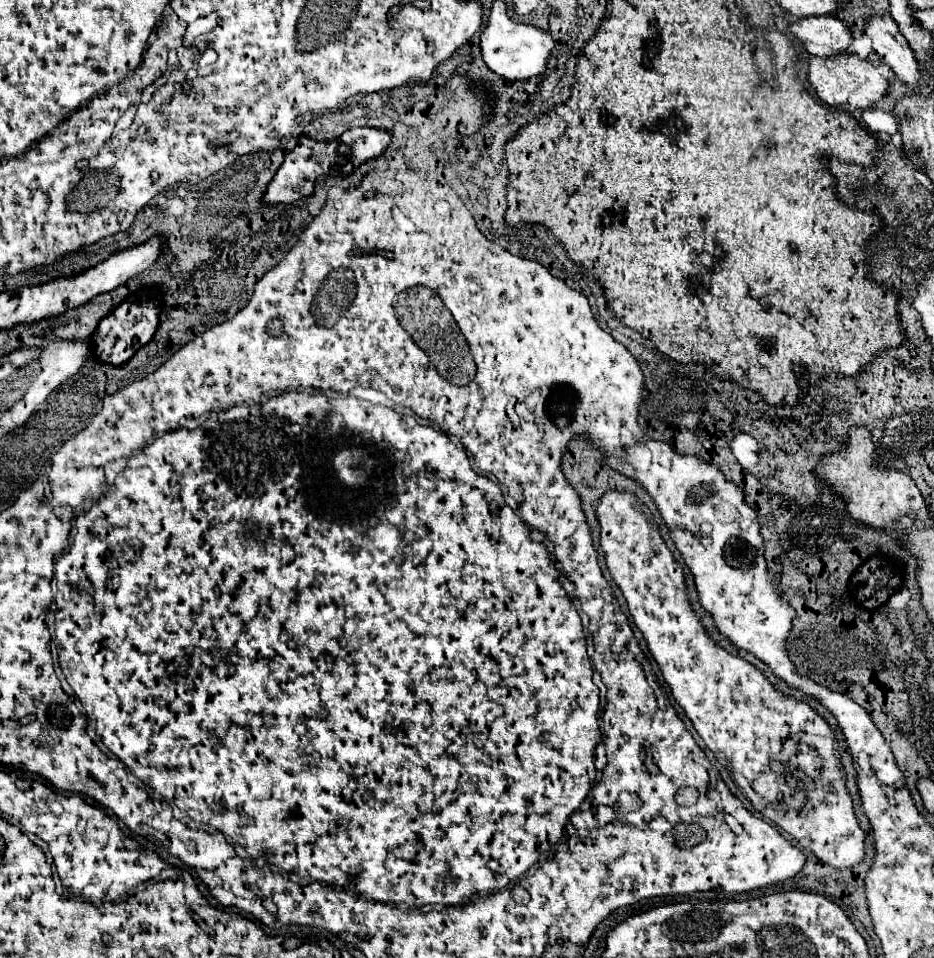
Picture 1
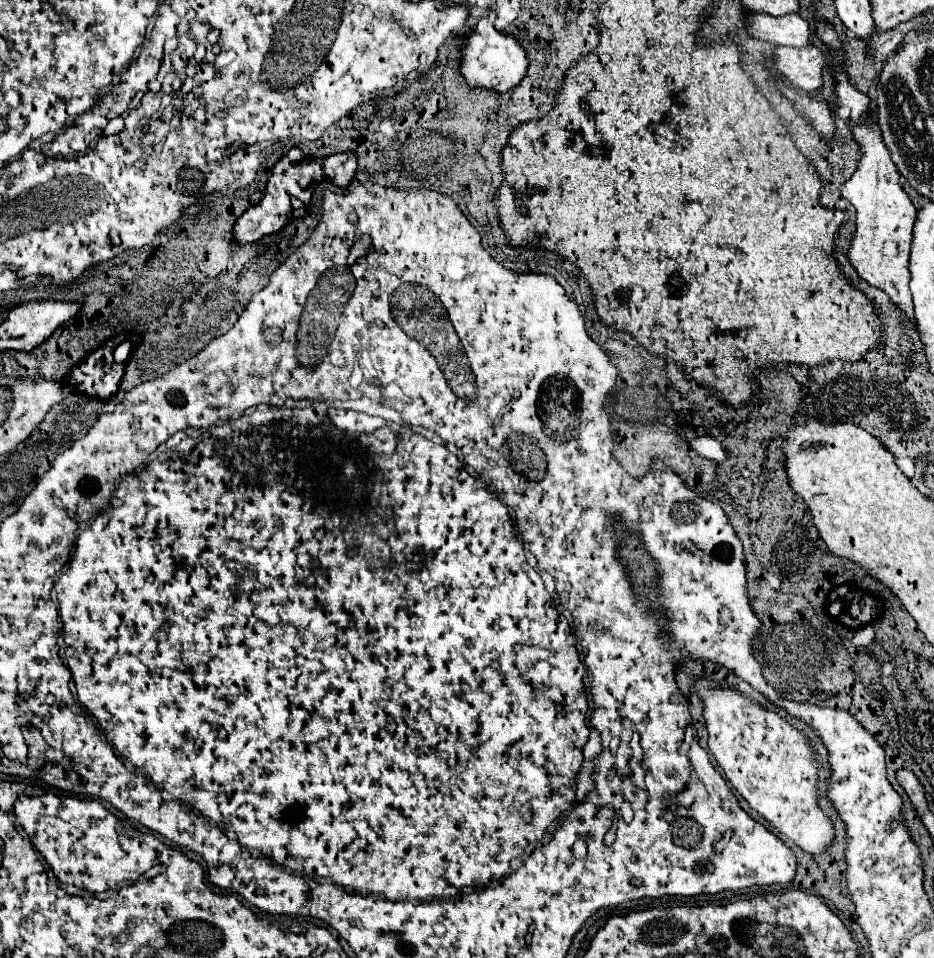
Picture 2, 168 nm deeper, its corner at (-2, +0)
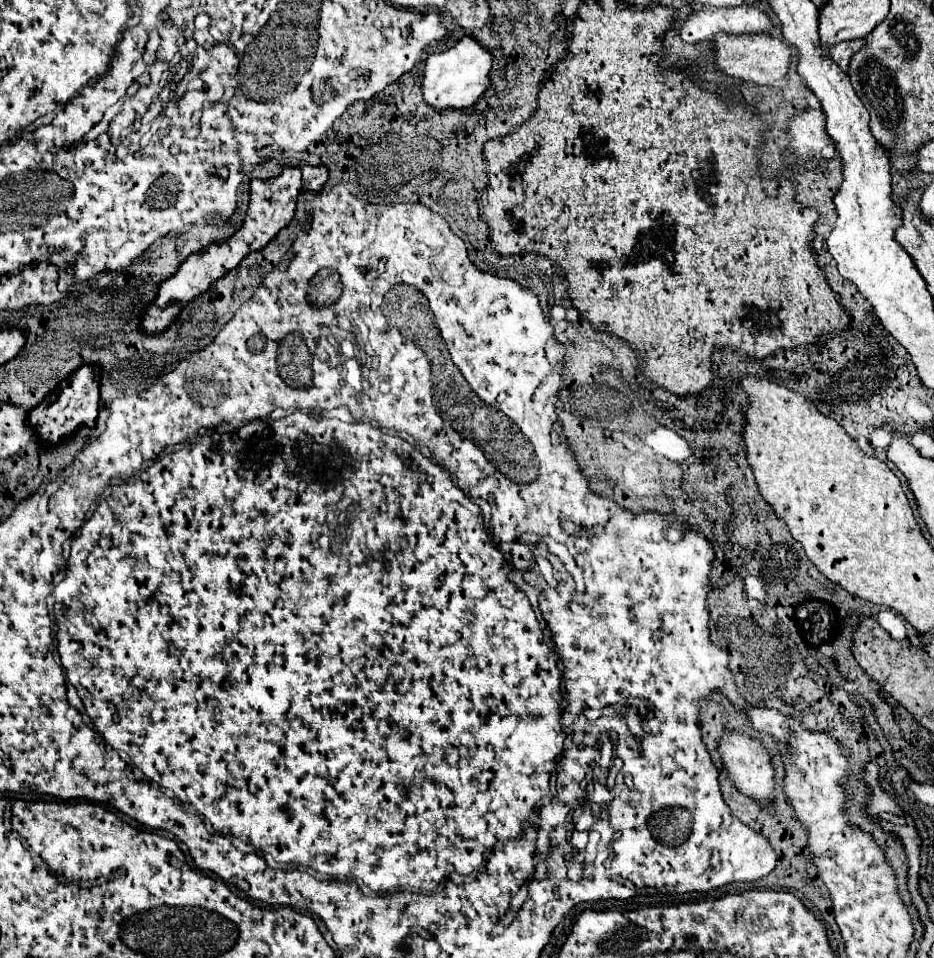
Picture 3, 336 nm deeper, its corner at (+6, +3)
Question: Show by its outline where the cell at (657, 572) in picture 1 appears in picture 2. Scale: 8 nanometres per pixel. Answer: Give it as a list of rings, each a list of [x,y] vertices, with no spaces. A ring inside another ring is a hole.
[[[701,680],[695,684],[697,694],[705,702],[705,724],[709,730],[709,750],[713,752],[715,760],[723,768],[727,780],[733,784],[733,788],[749,802],[749,806],[759,812],[775,830],[791,838],[799,848],[821,854],[825,846],[831,844],[831,822],[821,812],[817,804],[817,762],[815,752],[807,744],[807,738],[797,732],[791,724],[787,724],[781,716],[763,710],[759,704],[739,696],[735,690],[719,690],[717,684]]]

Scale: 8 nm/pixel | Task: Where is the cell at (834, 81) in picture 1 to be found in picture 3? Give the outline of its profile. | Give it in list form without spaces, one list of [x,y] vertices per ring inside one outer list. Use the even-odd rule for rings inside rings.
[[[715,35],[713,41],[717,51],[715,65],[725,75],[733,75],[757,85],[773,85],[787,79],[789,67],[795,59],[793,47],[771,35]]]

